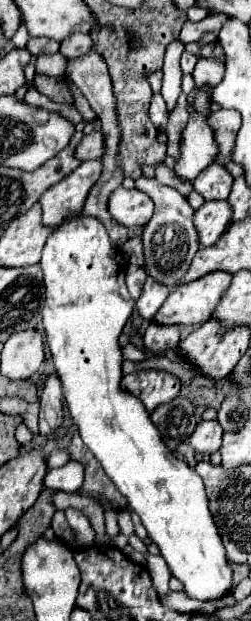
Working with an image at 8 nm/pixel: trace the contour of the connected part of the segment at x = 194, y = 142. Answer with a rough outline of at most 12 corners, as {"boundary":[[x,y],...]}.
{"boundary":[[197,88],[193,114],[173,166],[193,182],[219,154],[207,124],[211,88]]}

